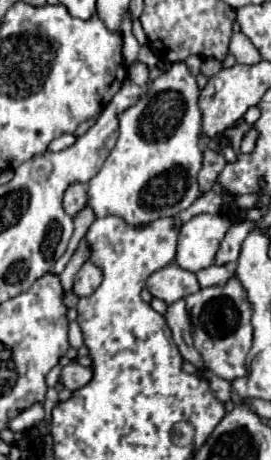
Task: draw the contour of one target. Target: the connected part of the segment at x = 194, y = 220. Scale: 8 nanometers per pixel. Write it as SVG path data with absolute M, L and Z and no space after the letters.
M201 213L191 217L179 233L175 257L177 265L193 273L215 265L215 253L219 251L219 243L223 241L223 235L229 231L229 227L231 219L223 213Z

